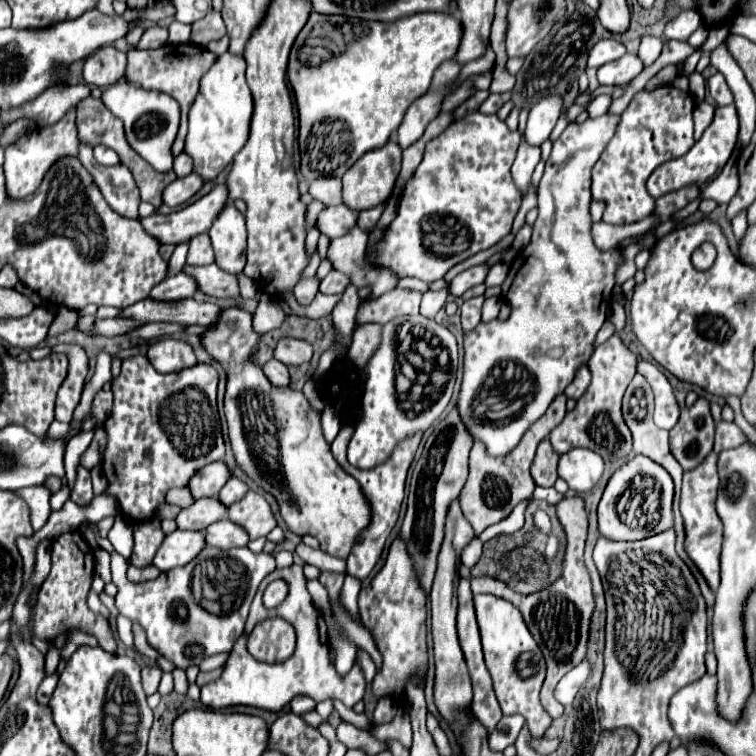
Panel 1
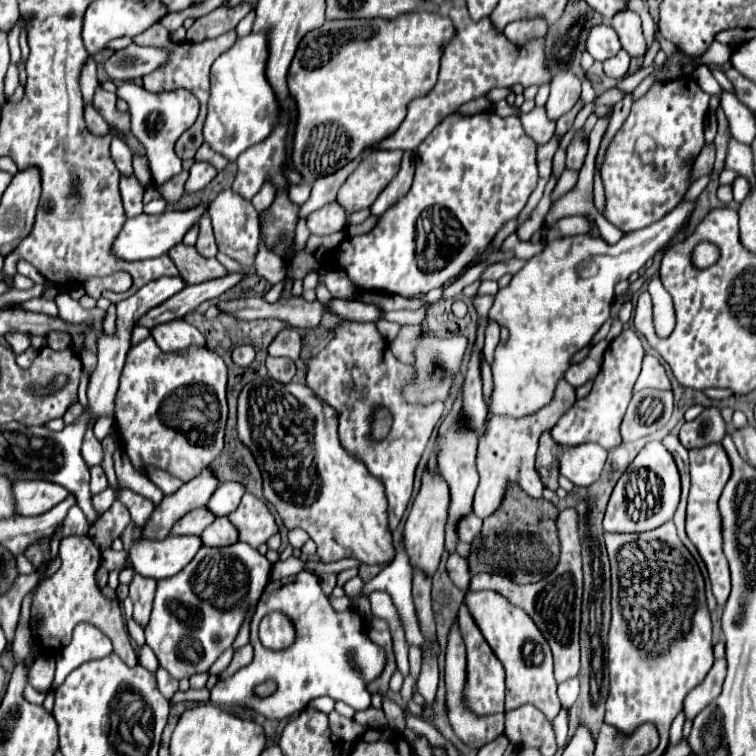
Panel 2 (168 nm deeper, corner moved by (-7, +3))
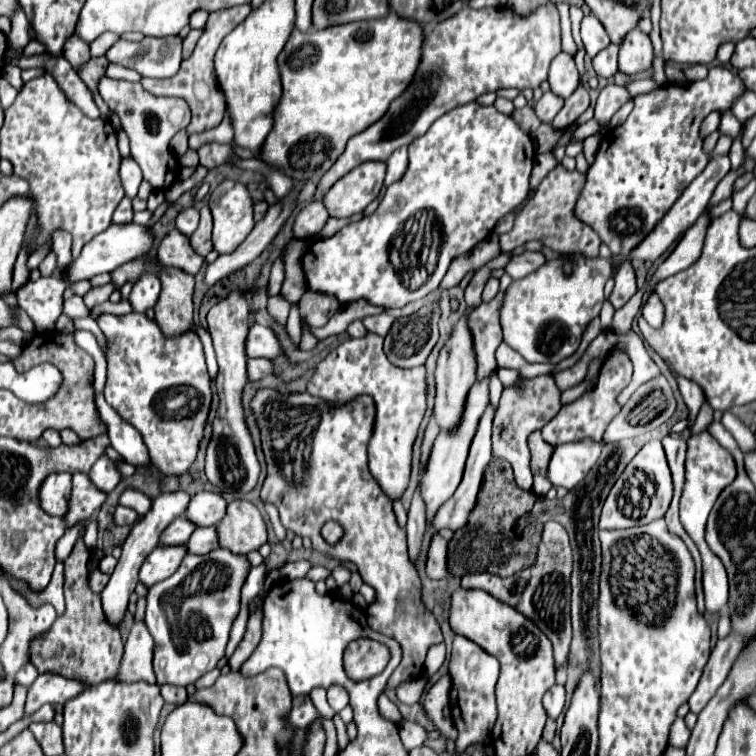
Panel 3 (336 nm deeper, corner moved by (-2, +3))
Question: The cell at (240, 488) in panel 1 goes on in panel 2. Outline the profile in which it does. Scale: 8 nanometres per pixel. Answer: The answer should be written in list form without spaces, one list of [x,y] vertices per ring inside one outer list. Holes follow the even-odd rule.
[[[239,482],[219,484],[205,508],[213,516],[217,516],[217,518],[219,516],[227,516],[227,514],[231,514],[239,506],[239,500],[241,500],[243,494],[245,494],[245,488]]]

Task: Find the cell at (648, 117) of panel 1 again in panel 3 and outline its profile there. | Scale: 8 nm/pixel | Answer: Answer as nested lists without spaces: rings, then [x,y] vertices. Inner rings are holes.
[[[714,66],[704,80],[688,84],[664,84],[654,92],[636,96],[634,110],[626,122],[602,136],[596,160],[586,174],[586,184],[576,204],[576,216],[582,222],[590,224],[614,254],[628,256],[632,248],[640,244],[644,236],[658,224],[658,220],[670,210],[684,188],[706,168],[710,158],[702,152],[702,138],[698,134],[702,120],[712,110],[728,110],[740,92],[744,92],[742,80],[734,72],[722,66]]]

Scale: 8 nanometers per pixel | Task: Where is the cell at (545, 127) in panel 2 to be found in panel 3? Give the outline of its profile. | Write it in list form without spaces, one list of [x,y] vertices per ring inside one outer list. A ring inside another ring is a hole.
[[[548,90],[548,92],[544,92],[544,96],[542,96],[542,98],[538,100],[538,104],[534,106],[534,112],[536,112],[536,116],[538,116],[538,120],[540,120],[542,124],[550,124],[550,122],[554,120],[554,116],[560,112],[562,106],[564,106],[562,98],[554,96],[554,94]]]

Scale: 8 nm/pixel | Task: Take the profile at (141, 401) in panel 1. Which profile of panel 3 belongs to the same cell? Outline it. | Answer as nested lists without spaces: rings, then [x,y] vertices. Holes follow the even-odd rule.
[[[134,312],[126,316],[102,314],[98,318],[98,326],[108,340],[108,380],[104,390],[106,402],[140,432],[152,466],[168,476],[180,476],[188,472],[204,438],[204,426],[212,402],[212,378],[206,370],[206,358],[198,334],[186,332],[176,338],[166,338],[154,320]]]

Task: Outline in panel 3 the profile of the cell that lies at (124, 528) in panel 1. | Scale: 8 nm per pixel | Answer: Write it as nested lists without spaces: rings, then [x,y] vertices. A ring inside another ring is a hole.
[[[158,546],[150,556],[144,560],[140,568],[140,582],[150,588],[156,582],[166,580],[174,574],[174,568],[182,562],[182,556],[186,556],[186,546]]]

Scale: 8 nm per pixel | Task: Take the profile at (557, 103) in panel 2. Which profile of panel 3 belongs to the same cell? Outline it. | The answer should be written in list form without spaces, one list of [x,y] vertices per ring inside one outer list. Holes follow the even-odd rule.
[[[560,52],[552,64],[550,64],[550,76],[548,76],[548,82],[550,82],[550,90],[560,96],[562,100],[566,100],[576,88],[578,88],[578,70],[576,70],[576,64],[574,60]]]

